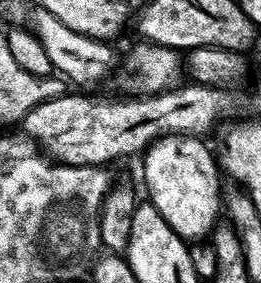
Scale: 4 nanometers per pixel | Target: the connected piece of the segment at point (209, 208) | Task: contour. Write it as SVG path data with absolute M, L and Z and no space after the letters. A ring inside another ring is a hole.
M161 136L142 156L147 199L186 242L207 237L222 216L222 172L213 149L211 152L204 143L198 136Z

